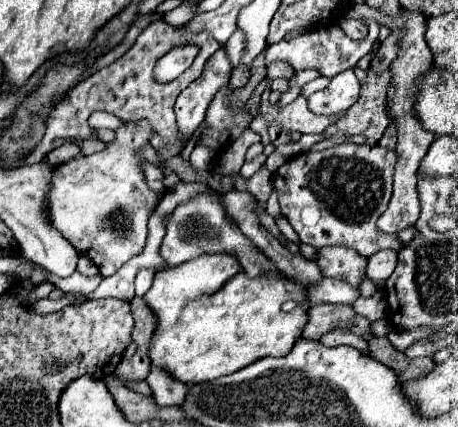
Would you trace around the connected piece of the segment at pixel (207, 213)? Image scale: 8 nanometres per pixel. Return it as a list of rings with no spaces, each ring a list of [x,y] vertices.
[[[206,191],[202,195],[198,195],[198,199],[194,199],[194,203],[186,203],[186,205],[180,205],[174,209],[174,213],[170,215],[166,237],[160,245],[160,257],[166,261],[166,265],[180,265],[202,253],[230,253],[242,263],[244,273],[252,275],[252,277],[256,277],[260,273],[282,275],[280,271],[276,271],[276,267],[272,263],[268,263],[268,259],[254,247],[254,243],[250,243],[250,239],[246,239],[238,231],[238,227],[228,223],[226,211],[220,205],[218,193],[206,193]]]

